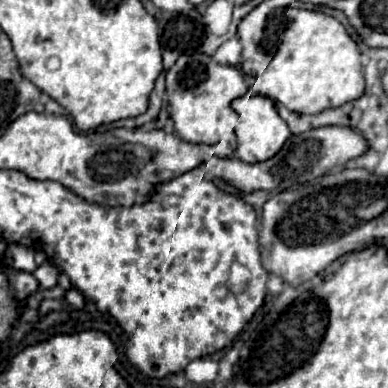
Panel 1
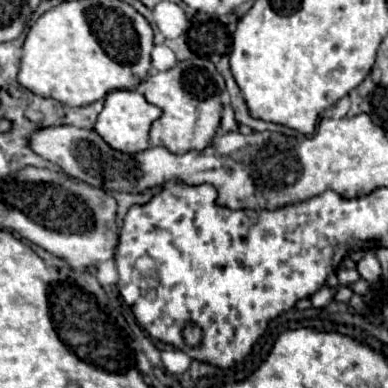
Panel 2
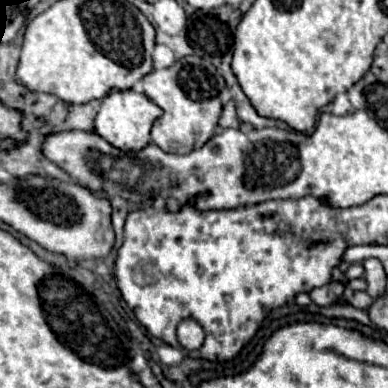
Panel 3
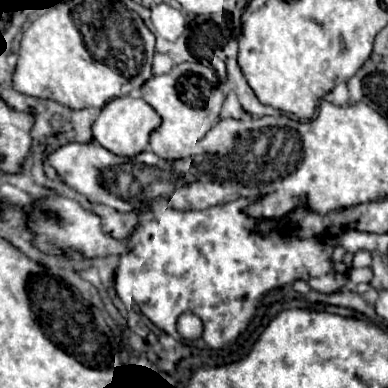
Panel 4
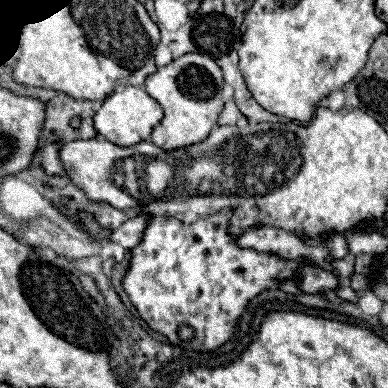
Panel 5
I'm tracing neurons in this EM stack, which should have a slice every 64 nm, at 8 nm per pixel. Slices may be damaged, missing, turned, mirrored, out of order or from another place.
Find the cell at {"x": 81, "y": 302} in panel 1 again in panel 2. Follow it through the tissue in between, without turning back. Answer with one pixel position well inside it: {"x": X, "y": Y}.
{"x": 320, "y": 299}

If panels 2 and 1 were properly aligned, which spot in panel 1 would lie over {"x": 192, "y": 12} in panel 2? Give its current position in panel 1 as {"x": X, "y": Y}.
{"x": 198, "y": 6}

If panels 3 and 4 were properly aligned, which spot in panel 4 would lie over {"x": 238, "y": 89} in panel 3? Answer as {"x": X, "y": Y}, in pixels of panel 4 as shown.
{"x": 240, "y": 81}

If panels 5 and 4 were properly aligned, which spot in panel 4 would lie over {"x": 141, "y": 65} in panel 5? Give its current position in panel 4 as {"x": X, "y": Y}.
{"x": 139, "y": 73}

